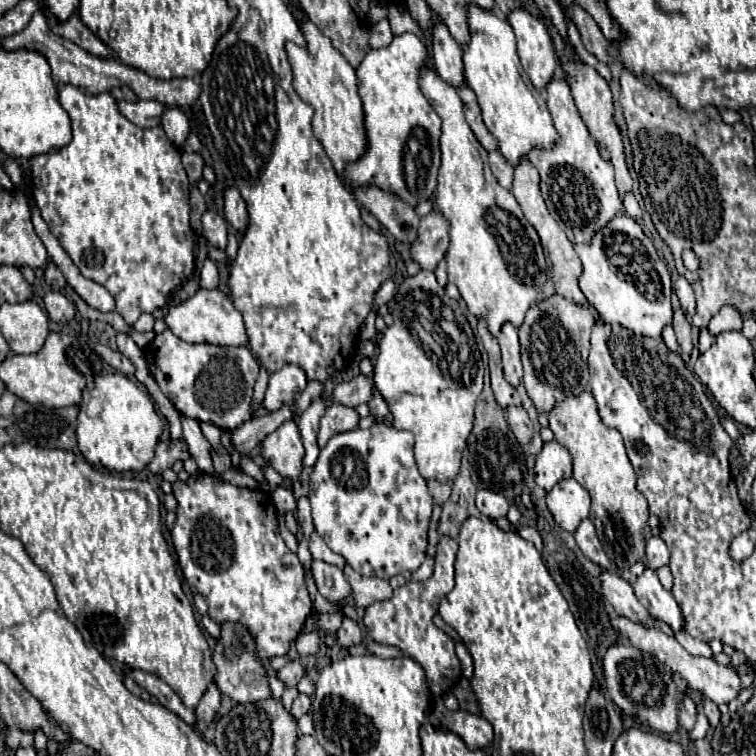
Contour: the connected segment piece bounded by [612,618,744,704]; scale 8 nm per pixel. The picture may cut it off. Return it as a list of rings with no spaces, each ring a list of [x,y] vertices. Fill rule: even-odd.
[[[616,618],[616,620],[612,620],[612,624],[620,630],[620,634],[622,634],[624,638],[628,638],[628,642],[630,642],[634,648],[638,648],[638,650],[642,650],[642,652],[646,652],[646,654],[652,654],[654,658],[658,658],[660,662],[664,662],[666,666],[670,666],[670,670],[672,670],[674,674],[682,676],[682,678],[688,682],[690,688],[702,692],[702,694],[704,694],[706,698],[710,698],[712,702],[716,702],[716,704],[728,704],[728,702],[732,702],[734,698],[738,698],[738,694],[742,692],[742,688],[744,688],[744,686],[742,686],[742,680],[738,678],[738,674],[736,674],[732,668],[720,666],[720,664],[716,664],[714,660],[708,660],[708,658],[700,658],[700,656],[688,654],[688,652],[676,642],[676,638],[666,636],[662,630],[658,630],[658,628],[644,628],[642,624],[630,622],[630,620],[626,620],[626,618]]]

